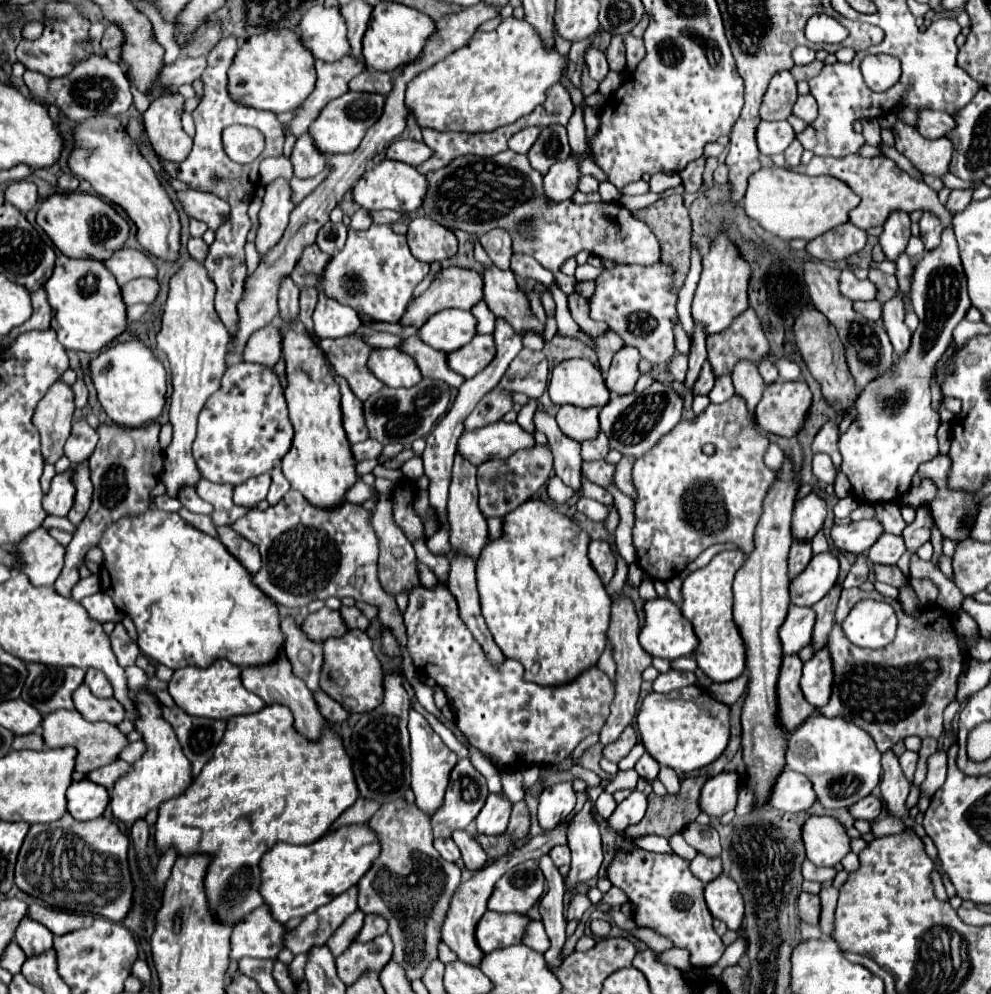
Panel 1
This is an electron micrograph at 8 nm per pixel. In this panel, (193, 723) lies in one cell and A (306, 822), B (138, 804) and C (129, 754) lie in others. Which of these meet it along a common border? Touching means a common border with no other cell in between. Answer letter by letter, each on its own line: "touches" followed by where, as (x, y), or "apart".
A: touches (213, 751)
B: touches (178, 741)
C: apart

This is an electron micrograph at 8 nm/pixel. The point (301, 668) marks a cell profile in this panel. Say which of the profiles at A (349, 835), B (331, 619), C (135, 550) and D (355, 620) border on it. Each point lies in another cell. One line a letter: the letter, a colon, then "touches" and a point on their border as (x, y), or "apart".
A: apart
B: touches (309, 636)
C: touches (283, 633)
D: apart

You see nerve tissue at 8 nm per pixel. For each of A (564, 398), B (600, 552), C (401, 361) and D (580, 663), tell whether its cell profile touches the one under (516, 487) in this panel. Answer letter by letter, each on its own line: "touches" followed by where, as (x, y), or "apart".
A: apart
B: apart
C: apart
D: touches (518, 506)

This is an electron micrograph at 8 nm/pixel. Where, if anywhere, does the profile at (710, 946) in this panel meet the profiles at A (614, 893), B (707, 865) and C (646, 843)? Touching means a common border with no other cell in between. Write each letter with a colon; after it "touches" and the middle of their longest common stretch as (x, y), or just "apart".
A: touches (623, 892)
B: touches (695, 874)
C: touches (655, 852)

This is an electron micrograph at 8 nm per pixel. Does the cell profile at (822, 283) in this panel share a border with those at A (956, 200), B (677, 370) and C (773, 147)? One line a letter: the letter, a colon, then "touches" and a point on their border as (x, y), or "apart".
A: apart
B: apart
C: apart

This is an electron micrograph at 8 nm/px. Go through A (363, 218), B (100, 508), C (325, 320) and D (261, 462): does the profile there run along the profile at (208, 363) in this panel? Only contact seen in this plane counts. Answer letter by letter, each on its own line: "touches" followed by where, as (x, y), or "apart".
A: apart
B: touches (163, 464)
C: apart
D: touches (196, 425)

